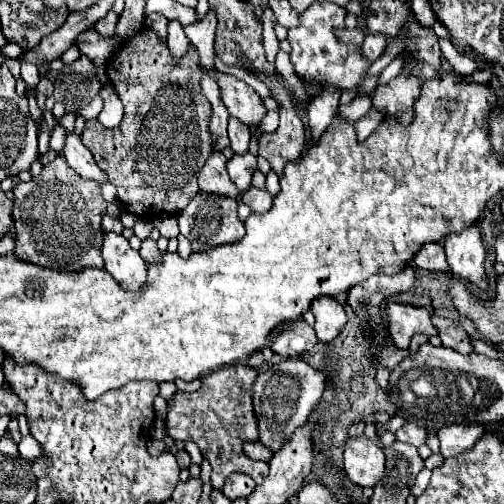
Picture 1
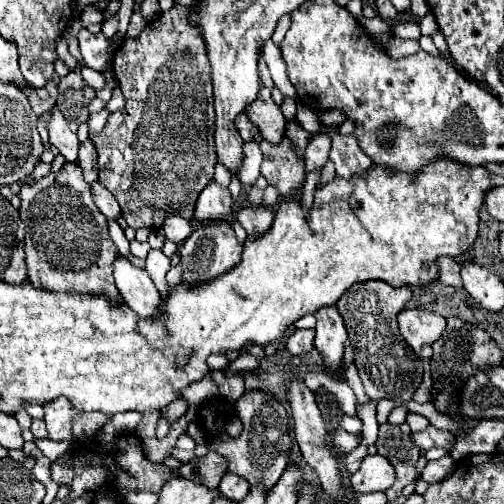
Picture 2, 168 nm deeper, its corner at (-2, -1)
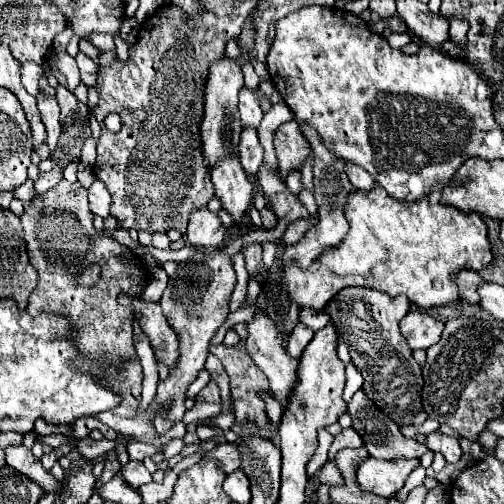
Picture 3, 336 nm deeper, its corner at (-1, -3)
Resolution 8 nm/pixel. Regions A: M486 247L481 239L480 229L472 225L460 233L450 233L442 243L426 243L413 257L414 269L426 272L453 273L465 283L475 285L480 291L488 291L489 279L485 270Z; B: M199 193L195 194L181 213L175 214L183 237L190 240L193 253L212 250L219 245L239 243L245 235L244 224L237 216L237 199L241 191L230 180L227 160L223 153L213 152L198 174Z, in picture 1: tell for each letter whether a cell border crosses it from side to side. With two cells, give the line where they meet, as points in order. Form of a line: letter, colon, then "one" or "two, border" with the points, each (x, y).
A: two, border (442, 243), (446, 261), (451, 271)
B: two, border (199, 192), (230, 196), (236, 200)

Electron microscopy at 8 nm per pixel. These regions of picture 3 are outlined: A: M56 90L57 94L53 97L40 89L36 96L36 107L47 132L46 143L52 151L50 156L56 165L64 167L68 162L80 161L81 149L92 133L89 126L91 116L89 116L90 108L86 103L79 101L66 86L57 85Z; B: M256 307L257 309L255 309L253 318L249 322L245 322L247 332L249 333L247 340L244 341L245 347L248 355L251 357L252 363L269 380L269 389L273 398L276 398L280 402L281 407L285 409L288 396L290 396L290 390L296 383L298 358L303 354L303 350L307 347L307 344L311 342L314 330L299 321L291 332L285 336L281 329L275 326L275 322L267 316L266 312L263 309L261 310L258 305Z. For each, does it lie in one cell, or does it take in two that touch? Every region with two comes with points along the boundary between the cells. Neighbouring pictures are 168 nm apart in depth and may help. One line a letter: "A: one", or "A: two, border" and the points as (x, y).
A: two, border (54, 97), (59, 108), (60, 133), (56, 145), (51, 150)
B: two, border (285, 336), (283, 341), (285, 350), (297, 359)

